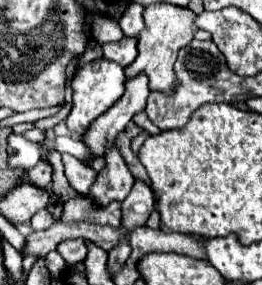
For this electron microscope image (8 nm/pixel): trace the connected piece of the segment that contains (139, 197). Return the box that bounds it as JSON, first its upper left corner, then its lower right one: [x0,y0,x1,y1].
[121,180,153,228]

